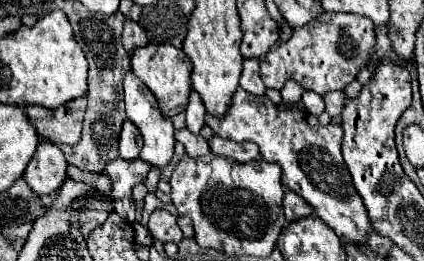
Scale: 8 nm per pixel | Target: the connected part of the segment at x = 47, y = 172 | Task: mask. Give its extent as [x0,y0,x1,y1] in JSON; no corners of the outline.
[23,141,67,195]

